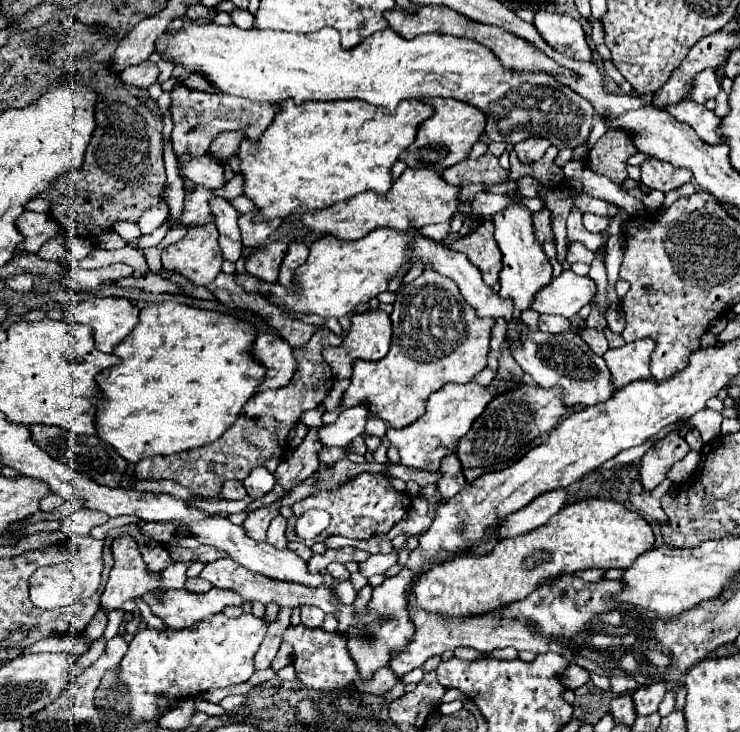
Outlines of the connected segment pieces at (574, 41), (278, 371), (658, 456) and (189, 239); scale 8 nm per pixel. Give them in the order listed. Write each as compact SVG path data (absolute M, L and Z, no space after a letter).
M537 10L533 14L533 26L553 50L563 52L575 60L593 60L581 24L569 14Z
M261 334L255 338L251 356L255 362L263 364L267 368L265 378L255 394L271 390L271 388L283 388L287 382L291 382L295 374L297 360L293 356L293 348L283 342L277 334Z
M681 428L673 429L663 440L659 440L647 454L641 458L641 484L645 492L653 490L659 482L663 482L665 472L691 450L689 444L679 435Z
M205 224L205 226L197 226L197 228L189 228L187 236L175 244L171 244L167 250L163 250L161 256L161 270L169 272L169 274L179 274L183 276L187 282L191 282L193 286L207 286L211 284L217 274L221 272L221 254L219 254L219 244L217 244L217 228L215 224Z

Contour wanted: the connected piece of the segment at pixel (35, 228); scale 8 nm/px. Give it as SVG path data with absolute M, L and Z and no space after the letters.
M23 212L15 220L15 226L23 234L23 244L17 246L17 252L29 254L35 254L49 238L53 238L59 232L57 222L49 214L37 212Z

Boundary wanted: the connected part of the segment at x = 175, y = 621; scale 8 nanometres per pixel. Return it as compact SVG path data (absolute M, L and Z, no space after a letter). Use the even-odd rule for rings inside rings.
M215 588L205 594L191 594L187 590L165 590L161 598L157 598L155 592L147 592L143 594L143 600L149 604L151 612L165 622L167 628L177 628L177 630L189 628L211 614L219 614L225 606L243 606L243 598L239 598L239 594L235 594L233 590L215 590Z

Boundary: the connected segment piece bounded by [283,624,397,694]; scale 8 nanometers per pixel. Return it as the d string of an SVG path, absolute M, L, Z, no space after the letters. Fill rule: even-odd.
M291 626L287 628L287 634L283 636L285 642L289 642L295 648L295 672L297 678L307 686L315 690L341 690L347 686L353 686L359 692L367 694L383 694L391 686L397 684L395 674L391 674L389 668L379 668L371 680L361 680L355 662L349 656L347 650L347 638L335 632L325 632L323 628L305 628L305 626Z

